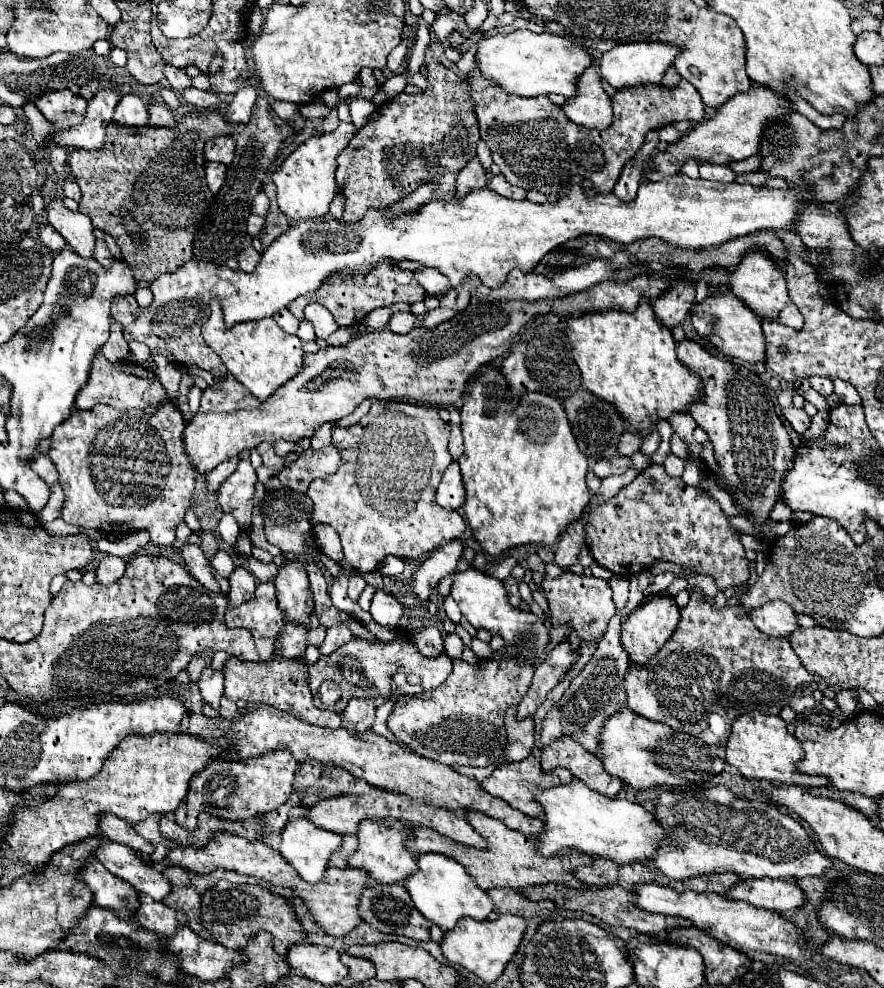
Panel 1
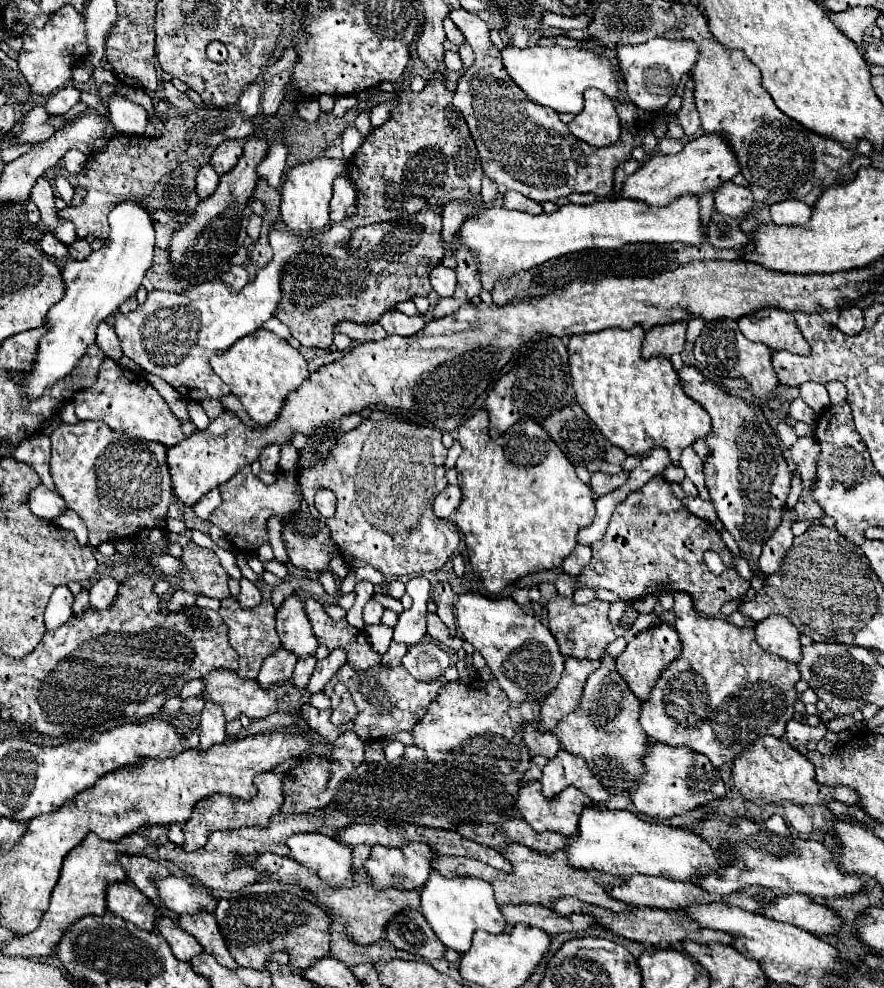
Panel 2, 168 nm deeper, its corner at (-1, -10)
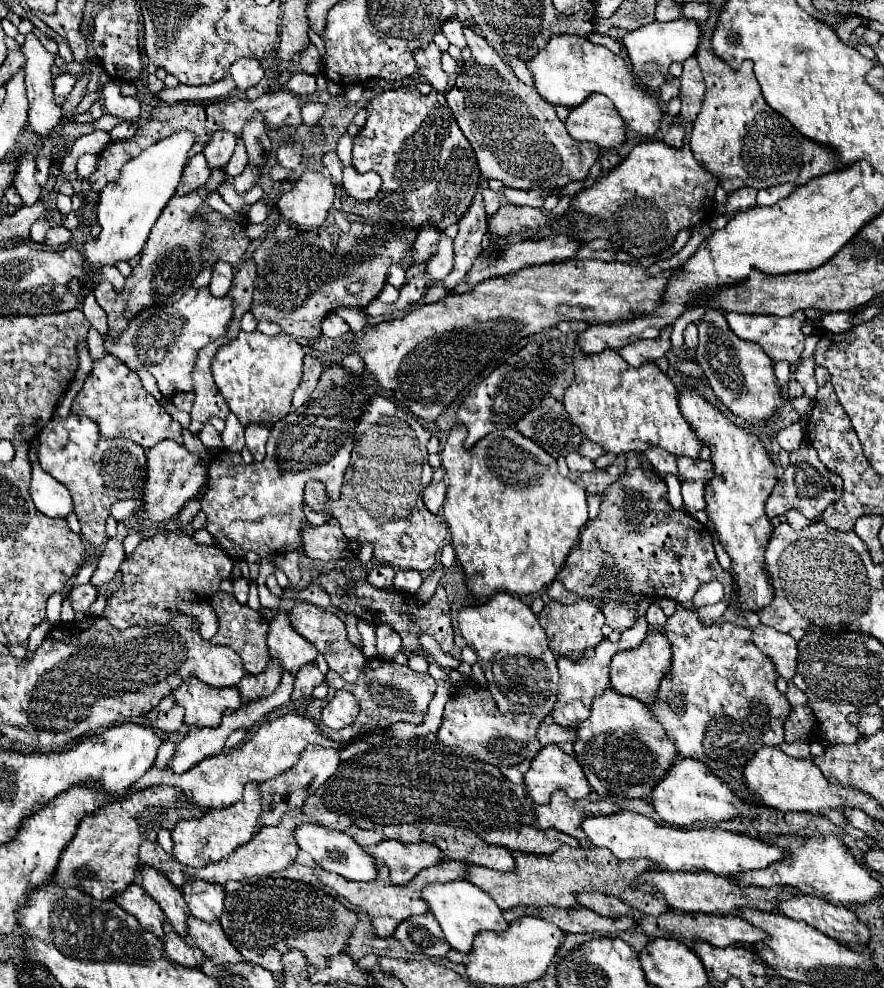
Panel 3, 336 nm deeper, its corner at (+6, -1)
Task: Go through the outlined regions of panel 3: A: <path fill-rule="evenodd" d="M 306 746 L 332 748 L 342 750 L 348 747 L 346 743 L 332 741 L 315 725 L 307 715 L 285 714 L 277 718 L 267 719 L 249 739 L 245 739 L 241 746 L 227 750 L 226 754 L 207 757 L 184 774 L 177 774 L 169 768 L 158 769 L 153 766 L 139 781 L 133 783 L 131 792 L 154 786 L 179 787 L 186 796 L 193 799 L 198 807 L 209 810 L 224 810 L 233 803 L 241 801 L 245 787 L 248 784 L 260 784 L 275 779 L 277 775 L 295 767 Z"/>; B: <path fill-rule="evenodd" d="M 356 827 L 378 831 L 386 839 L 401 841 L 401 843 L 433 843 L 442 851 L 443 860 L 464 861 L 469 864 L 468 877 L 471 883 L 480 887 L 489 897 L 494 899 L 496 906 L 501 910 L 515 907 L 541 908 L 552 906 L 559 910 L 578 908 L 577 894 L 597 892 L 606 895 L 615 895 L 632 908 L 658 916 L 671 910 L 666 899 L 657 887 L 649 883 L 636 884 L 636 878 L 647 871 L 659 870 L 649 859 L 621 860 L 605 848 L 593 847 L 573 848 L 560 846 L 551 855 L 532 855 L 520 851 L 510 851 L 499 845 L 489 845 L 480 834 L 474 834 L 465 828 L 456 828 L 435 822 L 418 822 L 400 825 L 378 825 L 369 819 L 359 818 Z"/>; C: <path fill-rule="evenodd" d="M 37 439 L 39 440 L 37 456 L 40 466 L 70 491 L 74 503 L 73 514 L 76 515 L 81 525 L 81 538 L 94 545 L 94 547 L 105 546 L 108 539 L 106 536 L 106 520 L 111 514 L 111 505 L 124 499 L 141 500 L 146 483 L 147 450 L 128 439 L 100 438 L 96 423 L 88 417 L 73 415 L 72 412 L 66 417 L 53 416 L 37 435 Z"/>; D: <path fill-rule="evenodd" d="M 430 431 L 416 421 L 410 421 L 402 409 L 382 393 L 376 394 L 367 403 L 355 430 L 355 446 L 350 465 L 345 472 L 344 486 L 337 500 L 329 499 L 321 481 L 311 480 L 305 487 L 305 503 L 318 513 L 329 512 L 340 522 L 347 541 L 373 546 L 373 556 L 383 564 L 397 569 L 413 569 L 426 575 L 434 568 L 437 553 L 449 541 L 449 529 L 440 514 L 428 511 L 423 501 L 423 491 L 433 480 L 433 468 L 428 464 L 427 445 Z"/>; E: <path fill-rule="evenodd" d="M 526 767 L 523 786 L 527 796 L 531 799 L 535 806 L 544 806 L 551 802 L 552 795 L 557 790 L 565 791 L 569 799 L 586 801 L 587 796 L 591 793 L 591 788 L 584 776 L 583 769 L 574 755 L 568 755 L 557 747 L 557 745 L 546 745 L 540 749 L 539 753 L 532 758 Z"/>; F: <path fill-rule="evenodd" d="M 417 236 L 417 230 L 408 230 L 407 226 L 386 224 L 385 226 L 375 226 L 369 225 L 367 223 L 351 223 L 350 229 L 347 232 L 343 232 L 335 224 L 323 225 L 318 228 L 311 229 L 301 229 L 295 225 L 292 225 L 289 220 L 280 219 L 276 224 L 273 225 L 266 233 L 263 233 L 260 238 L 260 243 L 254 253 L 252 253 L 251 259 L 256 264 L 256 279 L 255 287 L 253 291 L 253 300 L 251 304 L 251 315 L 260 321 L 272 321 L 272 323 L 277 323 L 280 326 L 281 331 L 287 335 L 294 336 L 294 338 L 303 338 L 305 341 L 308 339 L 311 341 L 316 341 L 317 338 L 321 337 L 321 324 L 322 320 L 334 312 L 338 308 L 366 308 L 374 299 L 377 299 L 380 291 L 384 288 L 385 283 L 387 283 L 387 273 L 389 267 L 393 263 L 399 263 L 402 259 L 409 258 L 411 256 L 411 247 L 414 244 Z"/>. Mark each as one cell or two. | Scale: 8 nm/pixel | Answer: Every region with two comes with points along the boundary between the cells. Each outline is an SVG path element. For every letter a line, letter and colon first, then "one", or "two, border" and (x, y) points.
A: one
B: two, border (513, 851), (511, 855), (515, 866), (509, 871), (498, 871), (480, 864), (469, 864)
C: one
D: one
E: one
F: one

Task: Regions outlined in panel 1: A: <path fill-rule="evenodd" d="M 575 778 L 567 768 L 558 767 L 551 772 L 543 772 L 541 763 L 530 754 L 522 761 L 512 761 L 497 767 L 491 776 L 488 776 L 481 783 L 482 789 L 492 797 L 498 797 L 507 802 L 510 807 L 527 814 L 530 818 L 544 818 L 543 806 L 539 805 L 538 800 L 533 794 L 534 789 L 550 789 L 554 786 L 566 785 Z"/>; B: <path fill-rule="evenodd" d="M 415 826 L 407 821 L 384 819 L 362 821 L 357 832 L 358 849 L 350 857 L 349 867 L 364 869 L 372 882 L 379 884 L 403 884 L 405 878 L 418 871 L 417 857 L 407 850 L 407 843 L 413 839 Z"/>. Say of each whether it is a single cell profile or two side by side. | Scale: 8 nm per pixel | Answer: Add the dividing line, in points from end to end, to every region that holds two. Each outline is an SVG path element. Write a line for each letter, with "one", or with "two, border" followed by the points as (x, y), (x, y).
A: one
B: one

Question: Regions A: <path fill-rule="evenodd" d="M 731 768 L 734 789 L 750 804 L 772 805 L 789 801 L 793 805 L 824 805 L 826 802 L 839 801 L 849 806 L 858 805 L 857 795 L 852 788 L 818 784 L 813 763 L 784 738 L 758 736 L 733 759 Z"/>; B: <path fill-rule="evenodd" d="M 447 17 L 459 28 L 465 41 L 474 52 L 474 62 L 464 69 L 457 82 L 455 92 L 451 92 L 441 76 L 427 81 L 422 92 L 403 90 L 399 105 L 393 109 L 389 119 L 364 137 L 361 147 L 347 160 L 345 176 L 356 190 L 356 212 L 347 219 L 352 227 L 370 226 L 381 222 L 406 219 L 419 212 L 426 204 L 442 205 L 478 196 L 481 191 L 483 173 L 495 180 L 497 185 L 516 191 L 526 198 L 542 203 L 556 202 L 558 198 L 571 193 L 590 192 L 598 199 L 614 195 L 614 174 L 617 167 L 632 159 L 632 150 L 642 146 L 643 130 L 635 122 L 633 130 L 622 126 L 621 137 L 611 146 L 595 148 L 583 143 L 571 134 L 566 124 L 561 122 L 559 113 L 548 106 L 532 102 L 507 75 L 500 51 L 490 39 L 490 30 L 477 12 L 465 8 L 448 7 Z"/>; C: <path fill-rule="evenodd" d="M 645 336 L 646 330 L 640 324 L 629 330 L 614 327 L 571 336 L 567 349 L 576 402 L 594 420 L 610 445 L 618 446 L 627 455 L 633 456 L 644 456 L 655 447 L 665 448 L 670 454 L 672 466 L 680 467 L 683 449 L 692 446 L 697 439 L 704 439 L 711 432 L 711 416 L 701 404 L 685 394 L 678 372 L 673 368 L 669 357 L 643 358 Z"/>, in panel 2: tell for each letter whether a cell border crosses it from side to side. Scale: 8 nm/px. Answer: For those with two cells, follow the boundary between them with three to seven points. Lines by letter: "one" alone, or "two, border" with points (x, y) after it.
A: one
B: two, border (454, 94), (451, 101), (466, 121), (484, 172)
C: one

